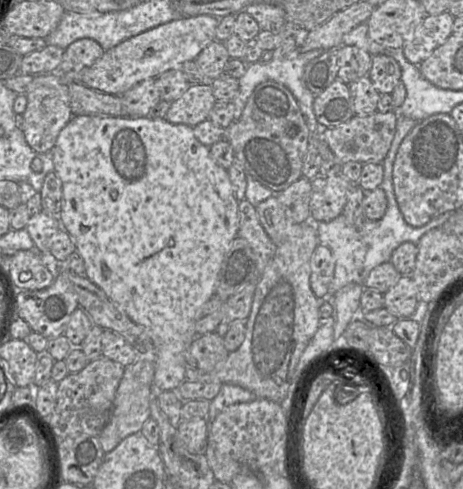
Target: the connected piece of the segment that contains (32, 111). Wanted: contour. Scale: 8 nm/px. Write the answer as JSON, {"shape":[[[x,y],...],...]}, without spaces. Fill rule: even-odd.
{"shape":[[[58,72],[28,74],[39,81],[39,87],[33,92],[28,92],[27,107],[19,116],[19,125],[25,140],[36,153],[48,153],[55,145],[61,130],[73,118],[69,105],[69,89]]]}

